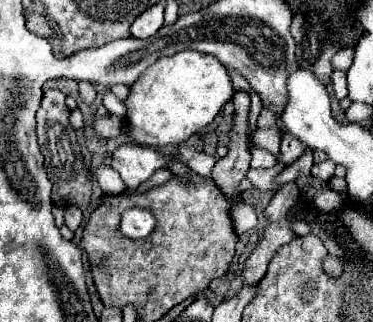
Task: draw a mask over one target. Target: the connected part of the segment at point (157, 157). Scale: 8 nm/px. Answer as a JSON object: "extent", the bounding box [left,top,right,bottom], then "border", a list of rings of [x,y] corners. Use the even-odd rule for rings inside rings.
{"extent":[113,145,169,189],"border":[[[119,145],[113,151],[113,169],[129,189],[145,183],[157,169],[167,167],[169,157],[145,145]]]}

